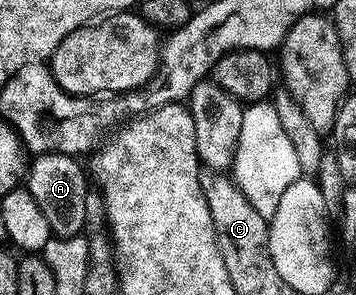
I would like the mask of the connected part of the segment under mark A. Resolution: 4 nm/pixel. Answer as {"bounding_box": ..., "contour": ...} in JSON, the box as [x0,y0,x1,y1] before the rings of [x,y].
{"bounding_box":[24,154,88,238],"contour":[[[40,154],[40,155],[37,155],[37,157],[33,159],[33,161],[34,163],[32,163],[31,166],[29,163],[28,173],[25,175],[25,178],[24,178],[24,186],[25,186],[25,189],[29,190],[30,195],[32,196],[32,200],[36,200],[36,205],[40,207],[40,213],[43,214],[43,216],[45,216],[45,218],[48,219],[48,228],[50,229],[51,235],[53,235],[53,237],[56,237],[56,238],[79,237],[79,235],[81,235],[83,231],[85,231],[86,229],[86,213],[84,212],[84,200],[86,199],[86,195],[88,193],[88,187],[86,187],[86,178],[88,182],[88,174],[87,174],[87,171],[86,171],[86,174],[84,171],[82,171],[82,166],[80,163],[78,163],[81,161],[79,161],[79,159],[75,157],[75,155],[73,154]]]}

